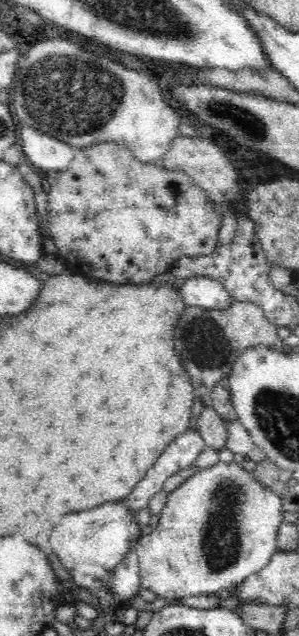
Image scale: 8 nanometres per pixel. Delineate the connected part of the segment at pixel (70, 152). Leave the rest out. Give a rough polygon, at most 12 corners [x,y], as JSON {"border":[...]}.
{"border":[[33,127],[20,131],[34,167],[64,171],[76,149]]}

